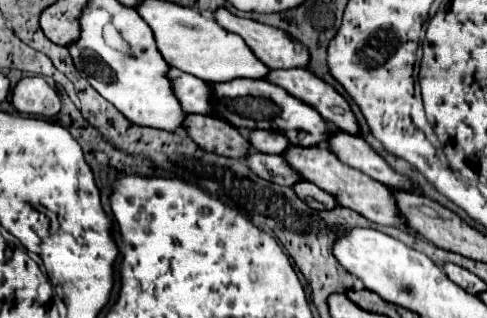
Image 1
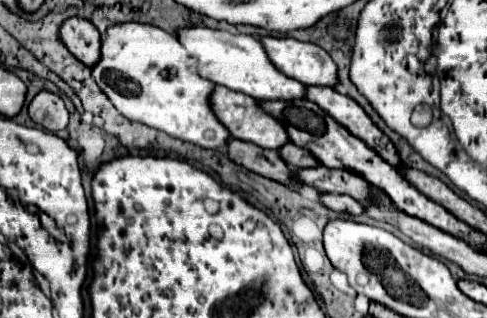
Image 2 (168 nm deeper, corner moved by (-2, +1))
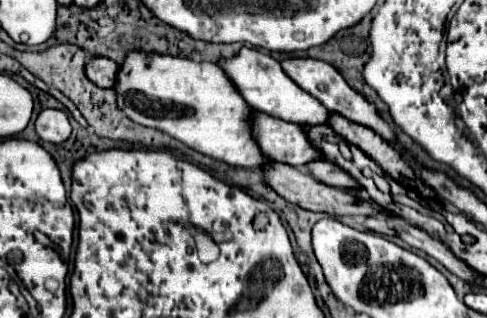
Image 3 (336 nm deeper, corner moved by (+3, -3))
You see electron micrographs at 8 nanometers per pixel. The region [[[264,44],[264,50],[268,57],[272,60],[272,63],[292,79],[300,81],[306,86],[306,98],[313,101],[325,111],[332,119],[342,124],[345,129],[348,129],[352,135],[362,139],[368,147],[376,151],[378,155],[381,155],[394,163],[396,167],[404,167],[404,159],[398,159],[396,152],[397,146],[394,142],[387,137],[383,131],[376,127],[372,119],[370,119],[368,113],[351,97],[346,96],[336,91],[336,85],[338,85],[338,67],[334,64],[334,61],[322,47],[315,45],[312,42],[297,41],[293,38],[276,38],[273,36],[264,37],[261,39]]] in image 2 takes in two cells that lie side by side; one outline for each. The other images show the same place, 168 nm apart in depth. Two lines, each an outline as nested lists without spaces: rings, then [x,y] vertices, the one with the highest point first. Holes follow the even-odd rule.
[[[265,36],[261,42],[272,63],[284,75],[300,81],[304,86],[336,89],[338,67],[322,47],[312,42],[273,36]]]
[[[306,86],[306,98],[316,103],[352,135],[362,139],[386,161],[394,163],[396,167],[404,167],[404,159],[396,157],[397,146],[376,127],[368,113],[354,99],[330,87],[317,86]]]

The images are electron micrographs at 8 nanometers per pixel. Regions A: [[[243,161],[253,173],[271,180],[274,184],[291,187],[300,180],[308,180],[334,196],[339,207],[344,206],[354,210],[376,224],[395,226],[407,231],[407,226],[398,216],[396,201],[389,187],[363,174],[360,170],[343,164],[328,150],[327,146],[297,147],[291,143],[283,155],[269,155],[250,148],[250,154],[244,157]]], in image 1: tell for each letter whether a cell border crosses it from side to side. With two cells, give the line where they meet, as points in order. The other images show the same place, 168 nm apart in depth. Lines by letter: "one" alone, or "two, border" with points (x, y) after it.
A: two, border (282, 155), (281, 157), (286, 163), (303, 179)

